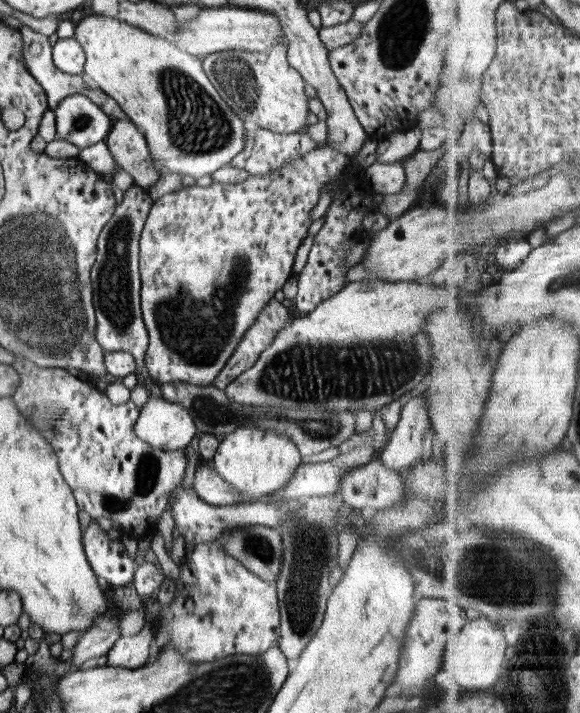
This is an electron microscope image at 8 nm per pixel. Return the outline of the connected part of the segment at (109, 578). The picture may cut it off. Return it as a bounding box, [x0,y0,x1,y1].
[82,519,135,588]

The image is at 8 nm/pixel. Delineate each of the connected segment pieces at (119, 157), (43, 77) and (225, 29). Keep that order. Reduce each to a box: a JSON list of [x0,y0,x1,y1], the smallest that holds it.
[[104,120,160,188],[21,26,84,110],[166,6,288,60]]

